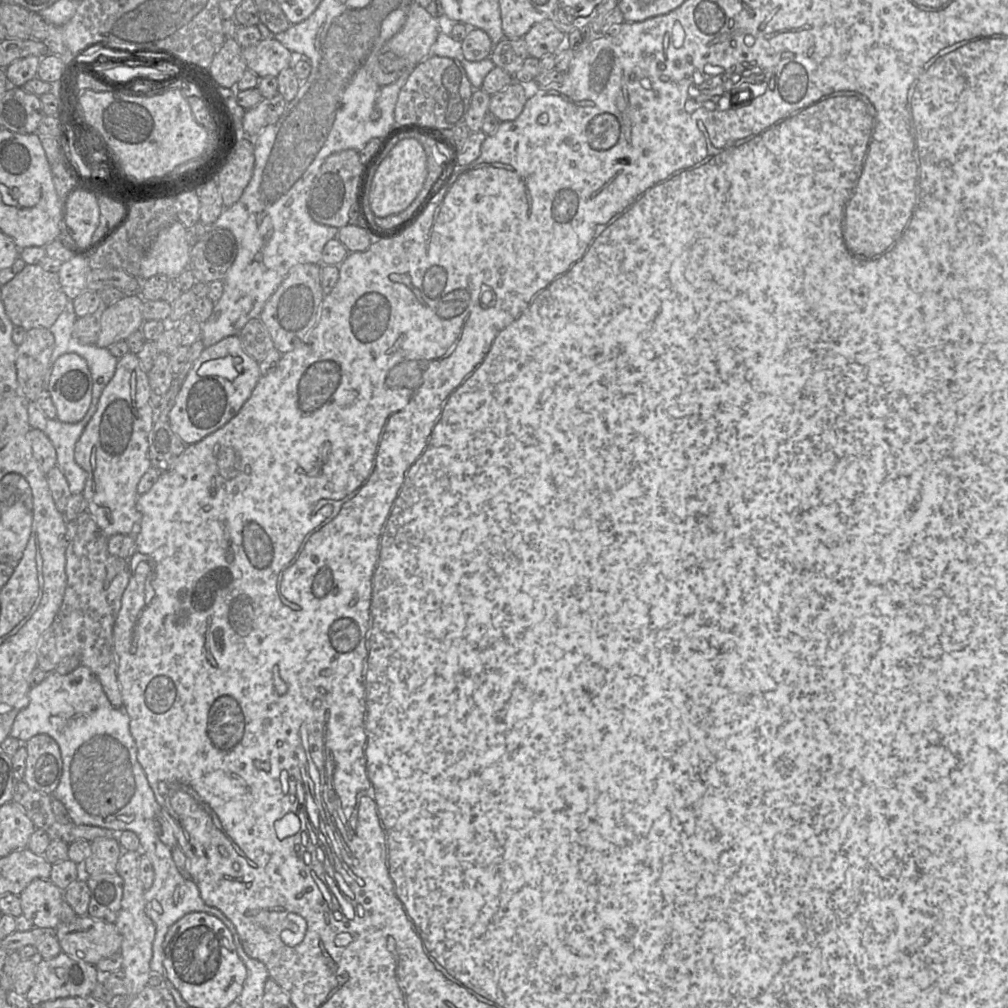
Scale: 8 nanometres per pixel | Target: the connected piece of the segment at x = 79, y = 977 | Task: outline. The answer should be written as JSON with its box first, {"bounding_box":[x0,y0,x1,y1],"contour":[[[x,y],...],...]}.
{"bounding_box":[25,952,101,1006],"contour":[[[61,952],[51,959],[37,959],[36,977],[25,996],[31,1006],[58,998],[89,996],[101,975],[95,965]]]}

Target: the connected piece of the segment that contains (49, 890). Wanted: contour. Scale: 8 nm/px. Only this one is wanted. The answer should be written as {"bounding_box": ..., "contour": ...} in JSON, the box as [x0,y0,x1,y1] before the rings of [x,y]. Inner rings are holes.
{"bounding_box":[19,879,64,929],"contour":[[[50,879],[33,880],[19,895],[22,915],[34,927],[56,929],[60,924],[60,911],[64,891]]]}

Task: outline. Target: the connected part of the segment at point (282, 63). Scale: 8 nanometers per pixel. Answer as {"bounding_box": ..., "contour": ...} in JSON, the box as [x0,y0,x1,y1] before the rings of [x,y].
{"bounding_box":[242,39,293,78],"contour":[[[262,39],[243,48],[242,57],[247,69],[259,78],[277,77],[282,70],[293,67],[293,54],[275,39]]]}

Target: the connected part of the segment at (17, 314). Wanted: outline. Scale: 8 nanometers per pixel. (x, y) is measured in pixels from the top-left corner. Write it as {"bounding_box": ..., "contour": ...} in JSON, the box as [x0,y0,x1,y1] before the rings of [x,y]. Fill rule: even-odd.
{"bounding_box":[1,263,69,331],"contour":[[[27,263],[1,287],[1,299],[10,321],[25,331],[32,328],[50,328],[69,301],[60,284],[58,273],[47,271],[40,264]]]}

